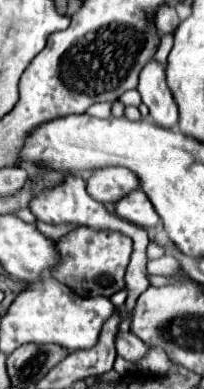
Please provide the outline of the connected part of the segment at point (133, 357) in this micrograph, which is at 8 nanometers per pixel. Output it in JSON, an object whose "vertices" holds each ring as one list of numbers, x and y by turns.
{"vertices":[[119,332,115,338,115,348,117,354,129,362,137,362,147,354,145,344,133,332]]}

